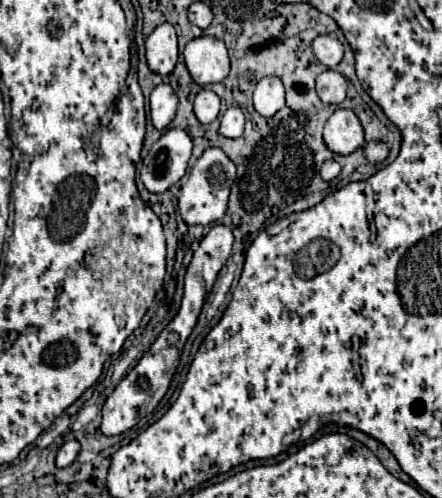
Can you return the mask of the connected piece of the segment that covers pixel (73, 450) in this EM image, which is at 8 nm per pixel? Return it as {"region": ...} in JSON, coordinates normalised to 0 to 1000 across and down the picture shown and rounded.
{"region":[[[172,882],[149,886],[149,890],[131,902],[131,914],[127,914],[127,938],[154,938],[154,934],[172,922],[176,906],[181,906],[181,890],[176,890]]]}

